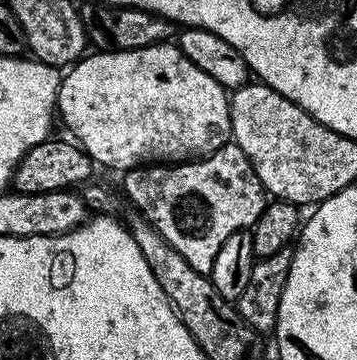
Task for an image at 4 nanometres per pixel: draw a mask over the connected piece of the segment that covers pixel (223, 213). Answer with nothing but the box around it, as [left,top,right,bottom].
[122,143,269,274]

